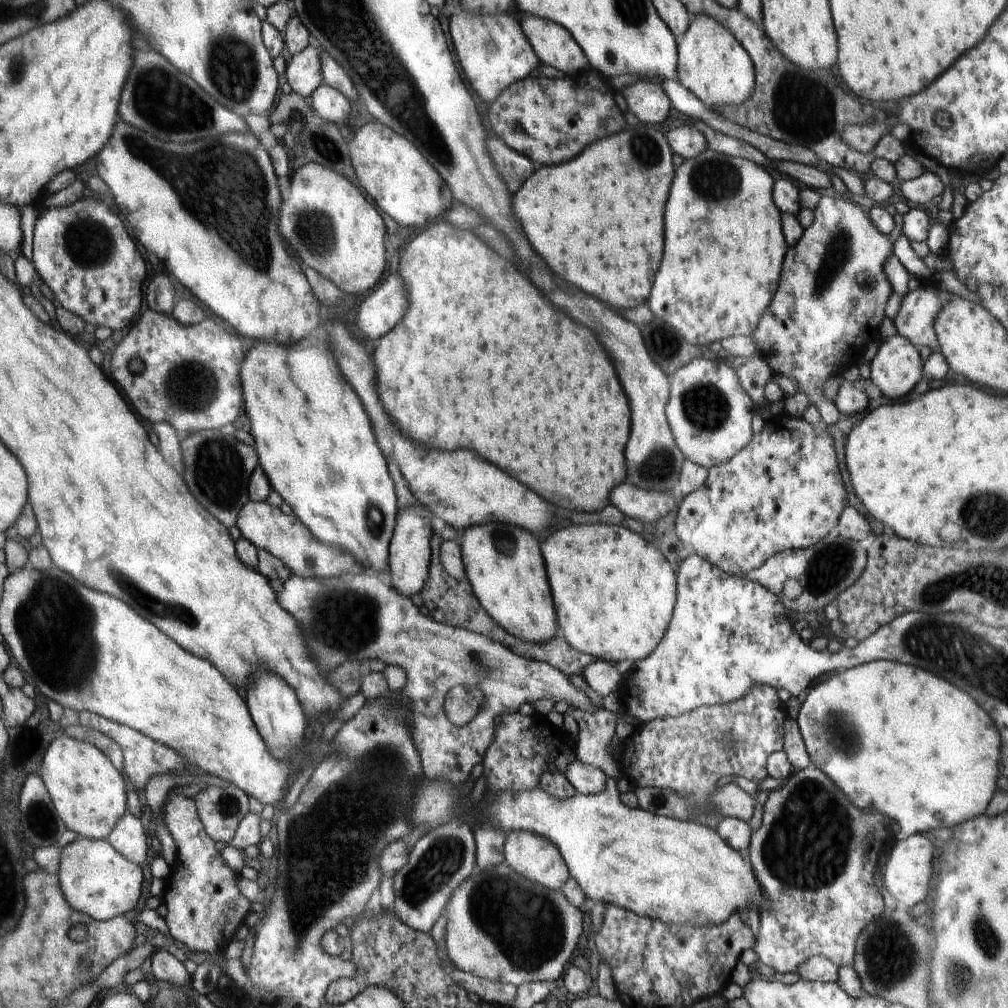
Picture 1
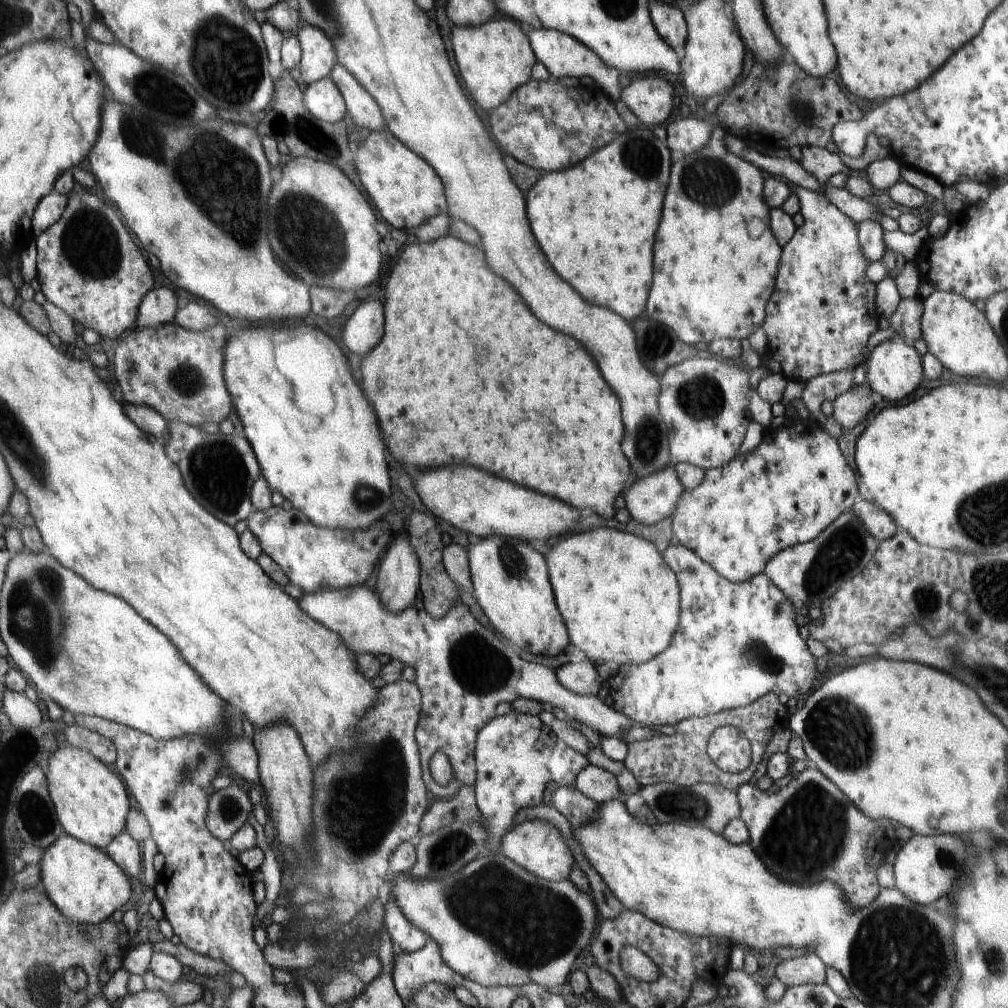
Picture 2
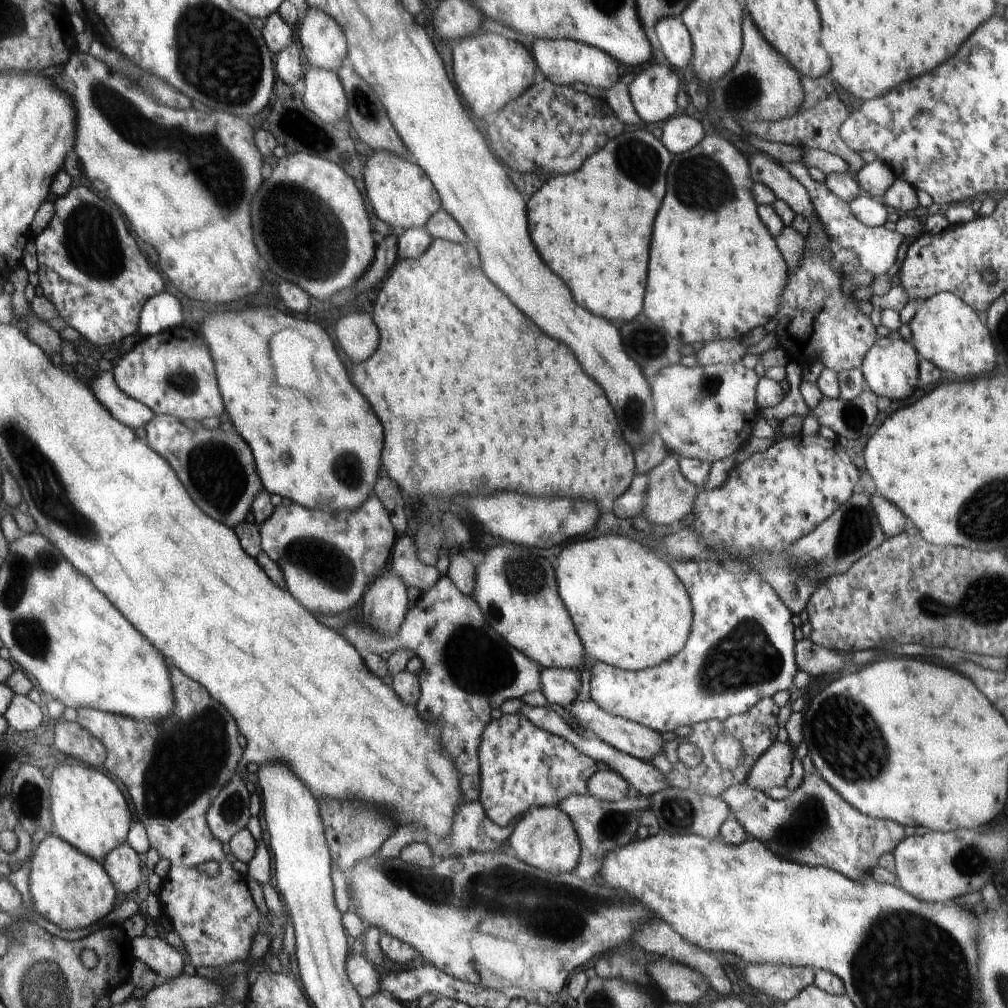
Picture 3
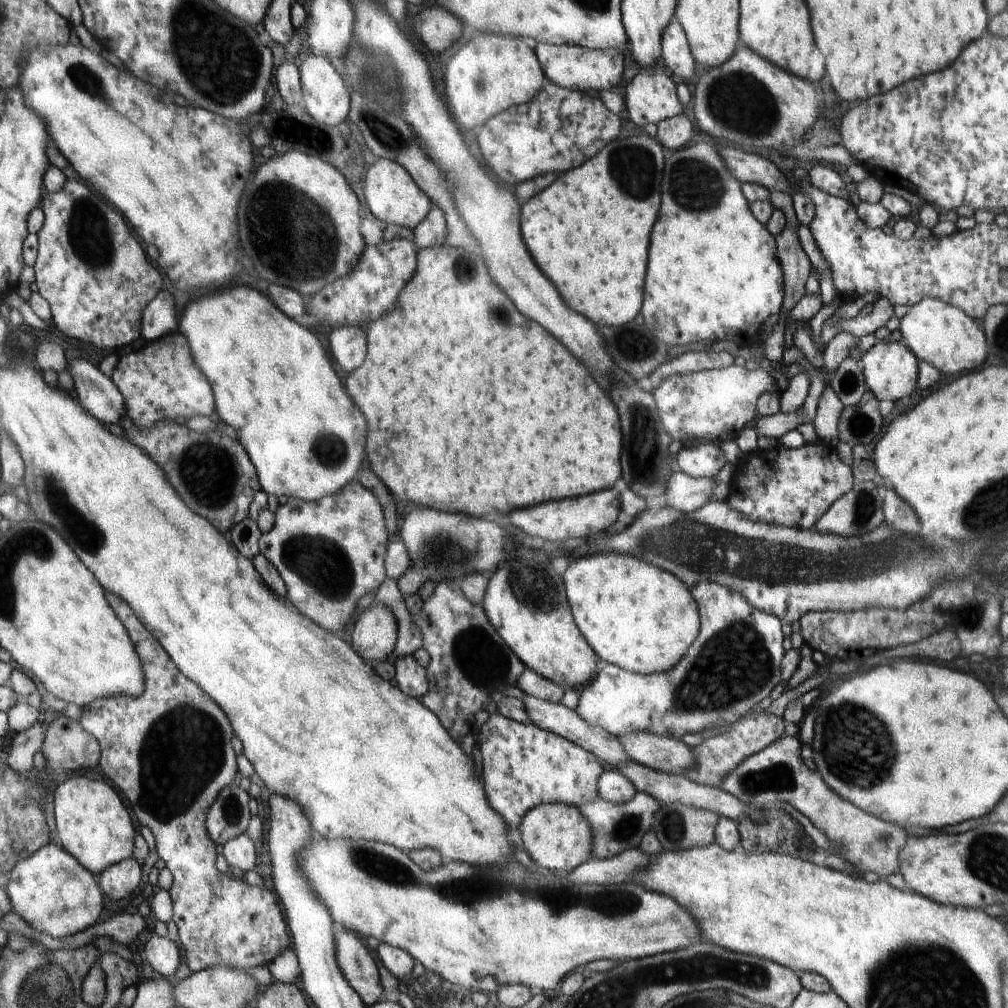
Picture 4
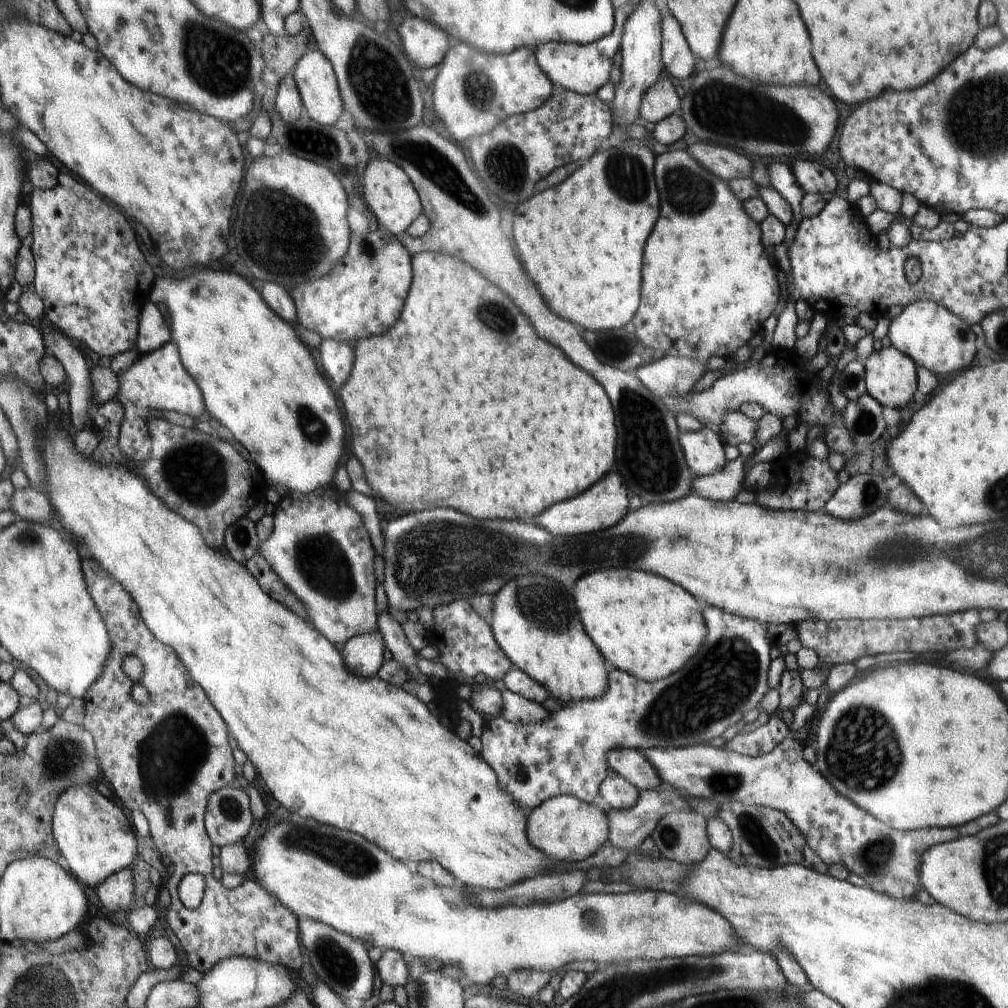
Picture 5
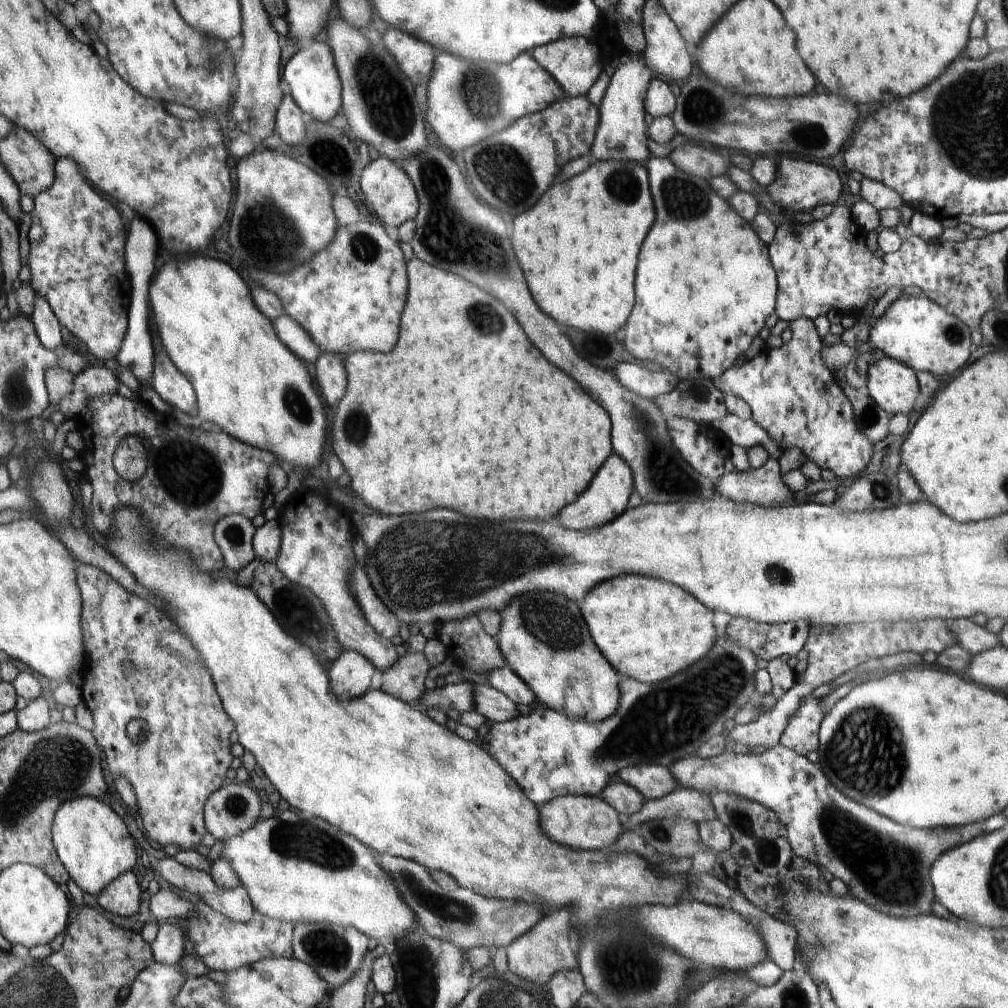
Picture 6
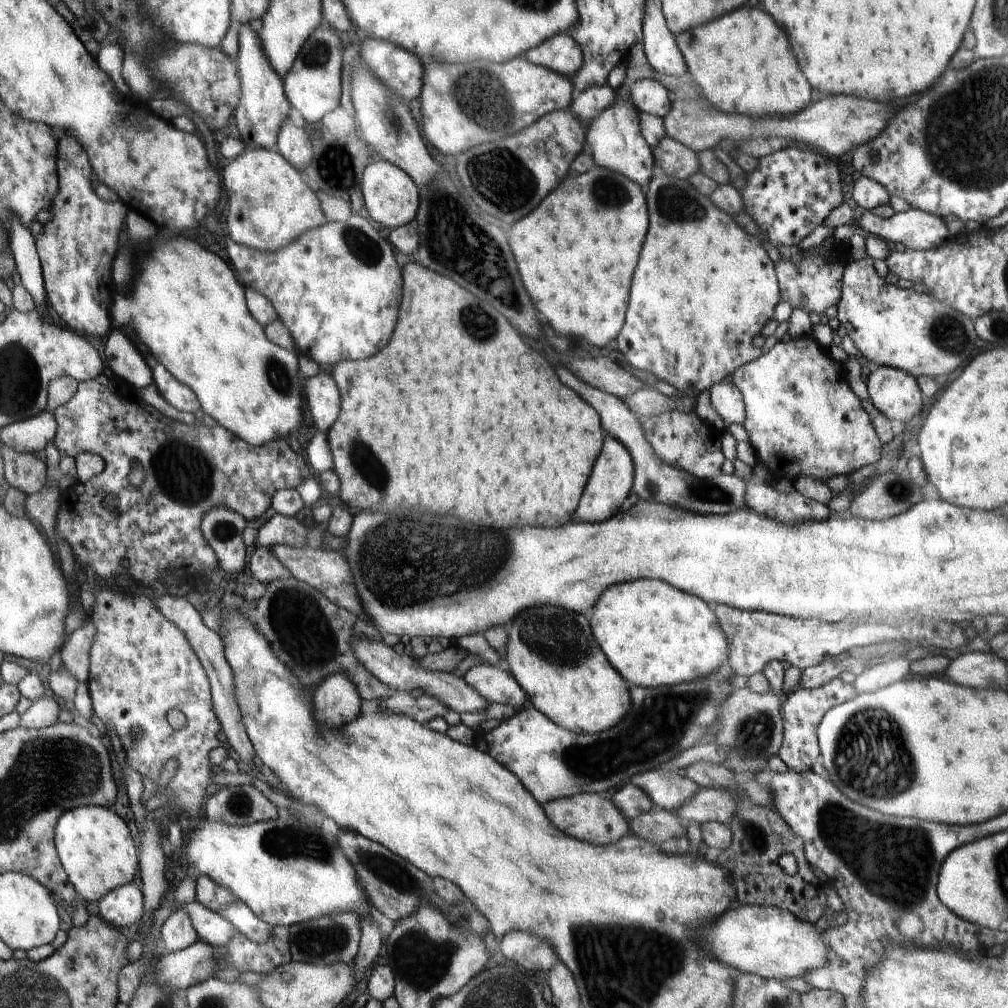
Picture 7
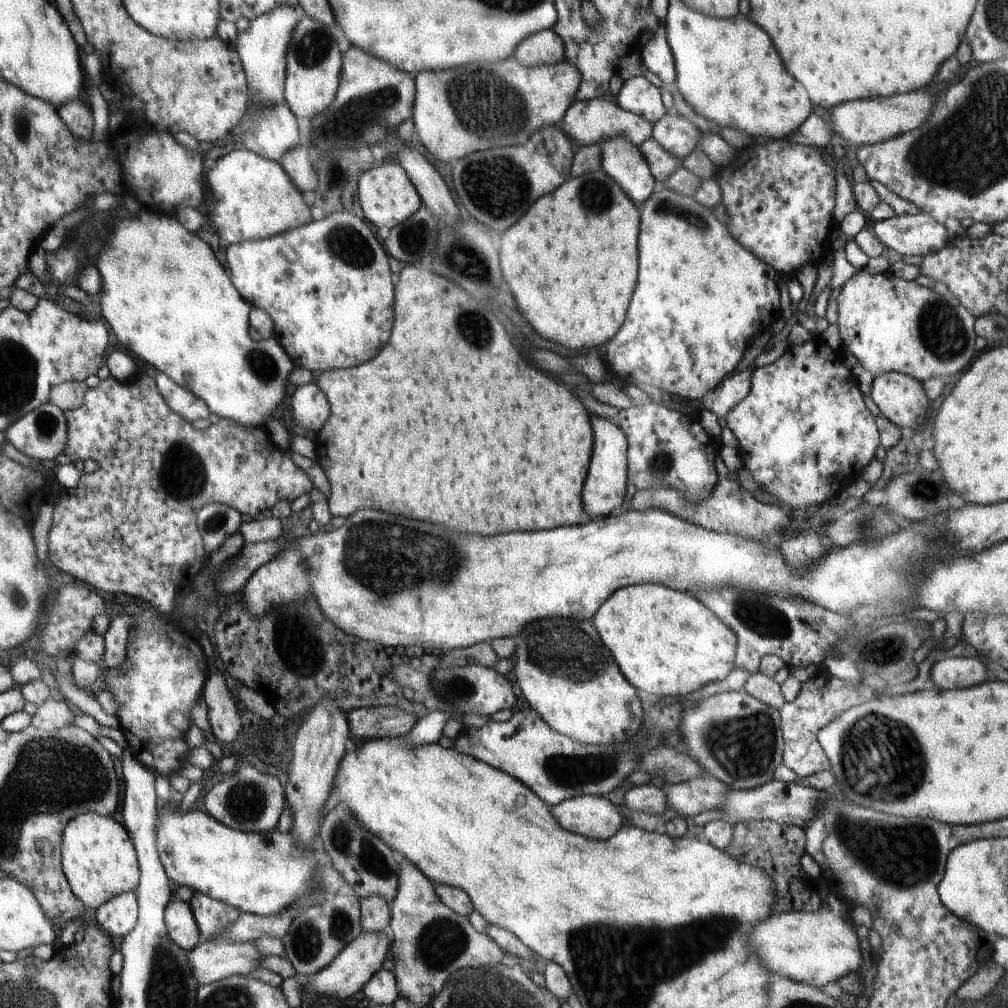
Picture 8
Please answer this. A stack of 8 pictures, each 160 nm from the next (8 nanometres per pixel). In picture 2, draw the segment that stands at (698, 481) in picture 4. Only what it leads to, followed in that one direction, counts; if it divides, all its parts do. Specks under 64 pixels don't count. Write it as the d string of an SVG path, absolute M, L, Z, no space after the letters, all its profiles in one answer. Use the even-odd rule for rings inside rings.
M670 464L650 477L633 481L625 490L625 507L640 525L653 525L674 513L683 490L675 465Z

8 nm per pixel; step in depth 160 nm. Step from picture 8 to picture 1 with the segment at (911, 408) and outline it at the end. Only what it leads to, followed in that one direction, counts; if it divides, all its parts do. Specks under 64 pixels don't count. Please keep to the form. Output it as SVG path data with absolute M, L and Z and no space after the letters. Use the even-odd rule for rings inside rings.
M898 334L879 343L878 352L869 363L872 383L889 399L904 399L922 380L920 354L908 339Z

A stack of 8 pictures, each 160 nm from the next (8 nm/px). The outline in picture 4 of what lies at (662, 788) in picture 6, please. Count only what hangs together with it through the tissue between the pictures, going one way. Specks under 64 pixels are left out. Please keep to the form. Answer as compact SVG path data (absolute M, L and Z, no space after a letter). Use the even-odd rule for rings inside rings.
M530 695L524 696L522 702L524 702L526 714L528 714L532 725L542 727L543 730L548 730L560 737L570 739L577 746L583 747L586 751L591 751L595 757L600 758L600 762L604 760L606 764L616 767L631 760L627 752L624 751L622 744L620 744L619 738L616 738L616 735L607 733L604 724L599 723L591 726L578 712L566 708L561 703L552 703Z

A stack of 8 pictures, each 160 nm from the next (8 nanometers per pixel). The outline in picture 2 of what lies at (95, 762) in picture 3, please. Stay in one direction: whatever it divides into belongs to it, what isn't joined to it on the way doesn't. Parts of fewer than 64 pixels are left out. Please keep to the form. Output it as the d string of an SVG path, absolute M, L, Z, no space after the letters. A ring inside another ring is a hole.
M67 725L64 736L70 746L90 751L97 759L108 766L114 766L118 754L115 744L96 731L88 730L80 725Z

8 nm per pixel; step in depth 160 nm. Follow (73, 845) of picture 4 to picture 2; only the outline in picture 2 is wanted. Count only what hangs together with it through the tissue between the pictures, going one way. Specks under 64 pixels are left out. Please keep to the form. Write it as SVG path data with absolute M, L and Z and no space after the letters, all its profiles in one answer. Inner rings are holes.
M66 744L49 758L47 787L66 835L105 851L126 830L128 794L120 778L90 751Z

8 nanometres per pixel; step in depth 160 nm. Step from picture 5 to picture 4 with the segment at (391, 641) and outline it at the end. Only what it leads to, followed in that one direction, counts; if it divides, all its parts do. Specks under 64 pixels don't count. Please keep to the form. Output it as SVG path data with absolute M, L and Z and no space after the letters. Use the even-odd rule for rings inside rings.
M402 656L395 663L395 676L398 688L403 694L420 699L428 692L428 680L425 669L413 656Z

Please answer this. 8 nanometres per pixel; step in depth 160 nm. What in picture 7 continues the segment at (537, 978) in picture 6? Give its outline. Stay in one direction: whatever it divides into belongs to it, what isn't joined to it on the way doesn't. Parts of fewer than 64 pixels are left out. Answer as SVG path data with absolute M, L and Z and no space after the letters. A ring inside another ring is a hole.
M522 931L506 933L499 940L497 950L502 957L523 966L525 970L550 970L558 961L546 941Z

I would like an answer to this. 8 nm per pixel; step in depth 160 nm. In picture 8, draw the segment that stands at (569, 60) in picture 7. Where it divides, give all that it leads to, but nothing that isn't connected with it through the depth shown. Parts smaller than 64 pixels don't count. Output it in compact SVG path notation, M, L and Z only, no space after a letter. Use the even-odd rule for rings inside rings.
M544 29L520 42L513 57L525 67L556 65L566 59L564 52L563 40L552 29Z

